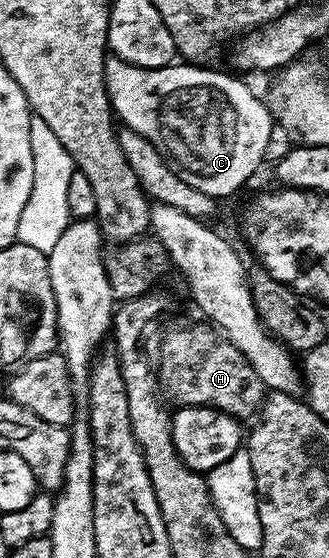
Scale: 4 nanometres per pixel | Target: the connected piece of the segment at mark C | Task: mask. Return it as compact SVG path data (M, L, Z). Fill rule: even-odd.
M115 57L105 58L104 61L104 84L108 87L108 101L112 104L112 110L124 122L123 126L130 131L136 131L139 135L144 135L151 139L152 143L160 150L161 155L176 168L177 175L186 181L194 189L202 189L202 193L213 197L220 195L232 195L256 170L260 167L260 162L264 159L264 154L268 151L268 146L272 143L272 127L274 128L274 116L268 110L268 104L263 98L260 99L243 83L240 79L235 79L232 75L227 75L224 71L211 71L208 65L197 65L187 61L176 61L171 65L162 67L136 67L132 63L127 63L124 59Z

